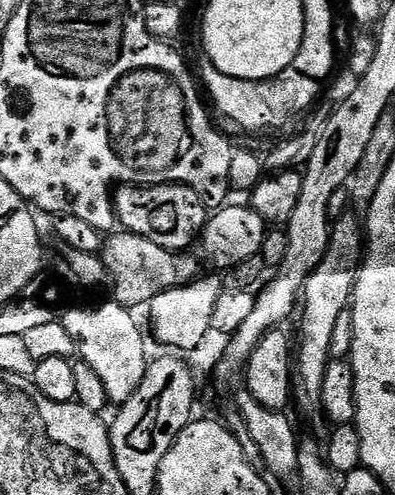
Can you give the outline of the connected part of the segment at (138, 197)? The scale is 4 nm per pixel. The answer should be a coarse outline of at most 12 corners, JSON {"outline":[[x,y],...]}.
{"outline":[[188,185],[118,186],[118,226],[171,252],[209,210]]}

